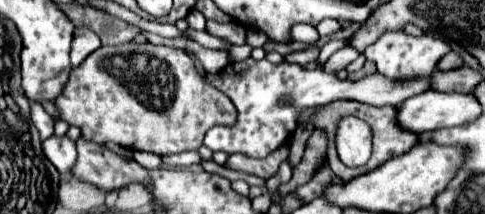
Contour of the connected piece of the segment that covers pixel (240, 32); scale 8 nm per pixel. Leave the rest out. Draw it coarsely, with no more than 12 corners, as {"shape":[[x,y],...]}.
{"shape":[[207,22],[207,32],[245,42],[245,28],[237,22]]}

